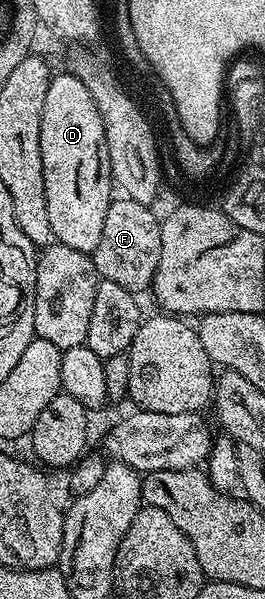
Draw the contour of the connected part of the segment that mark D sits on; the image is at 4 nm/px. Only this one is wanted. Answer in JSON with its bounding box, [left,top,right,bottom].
[42,73,114,252]

